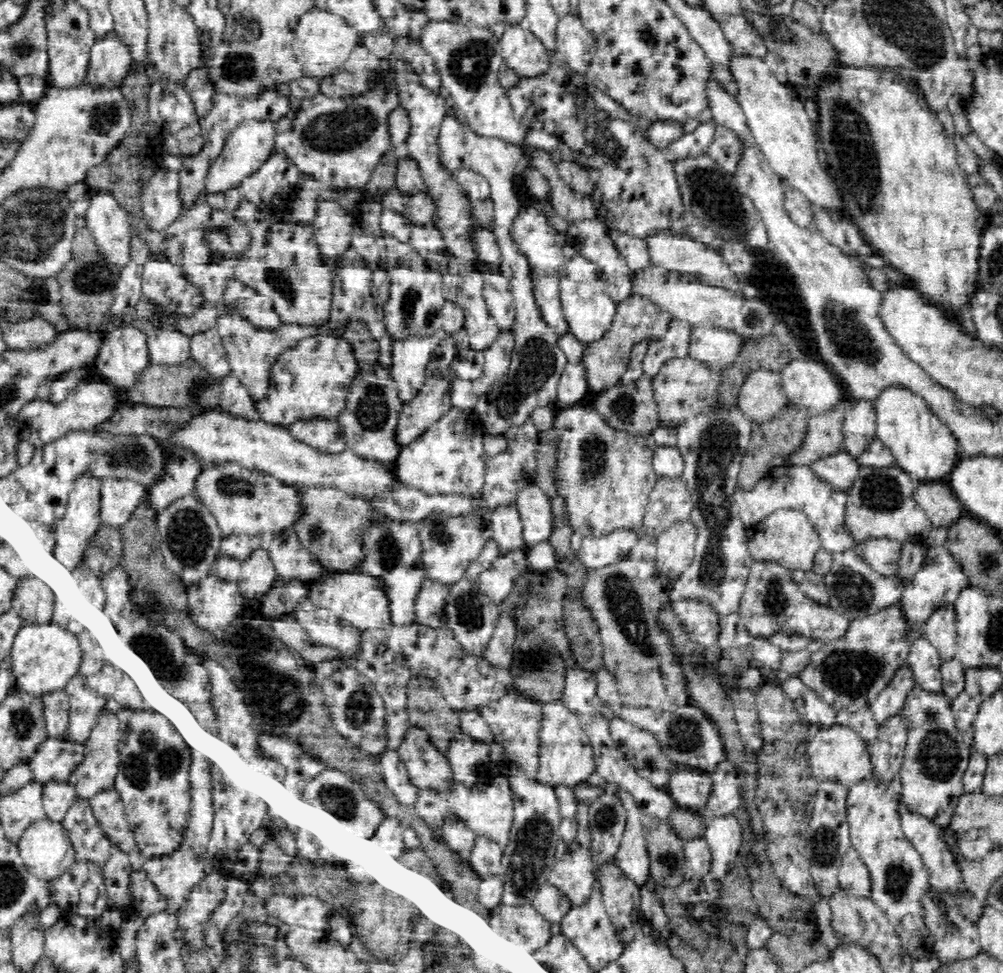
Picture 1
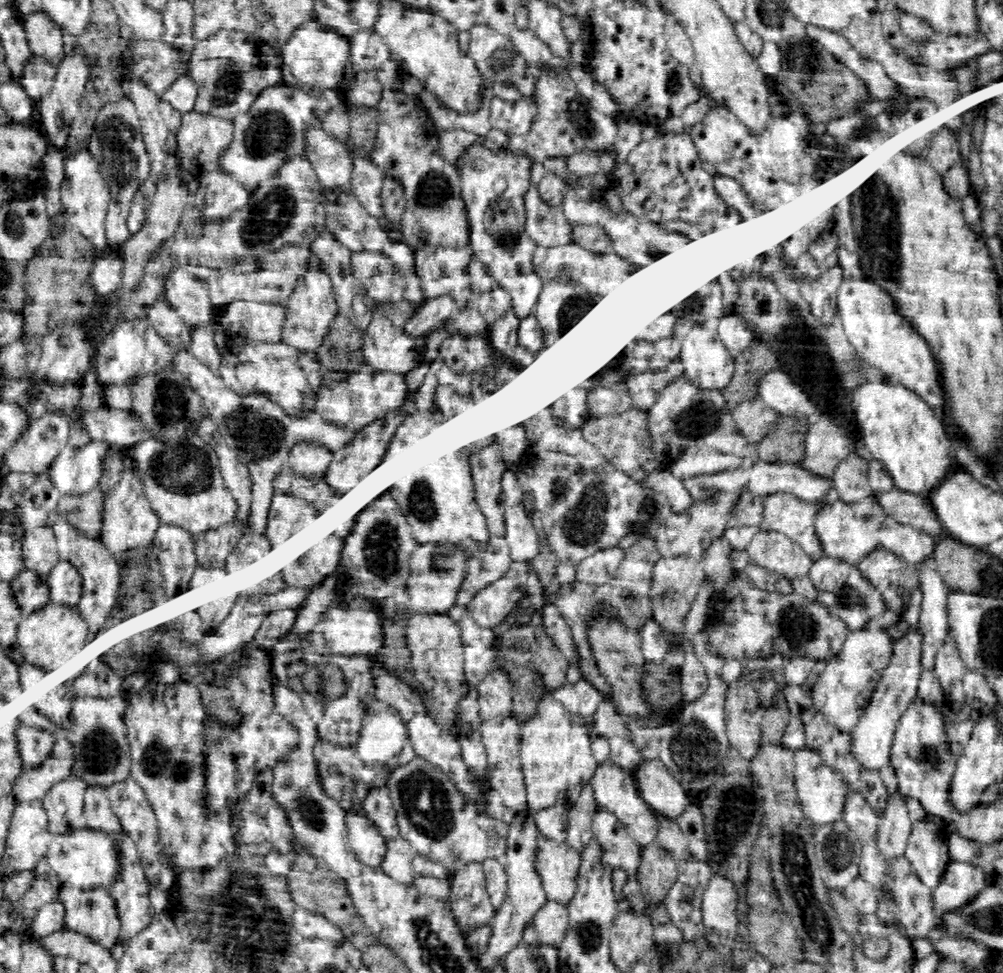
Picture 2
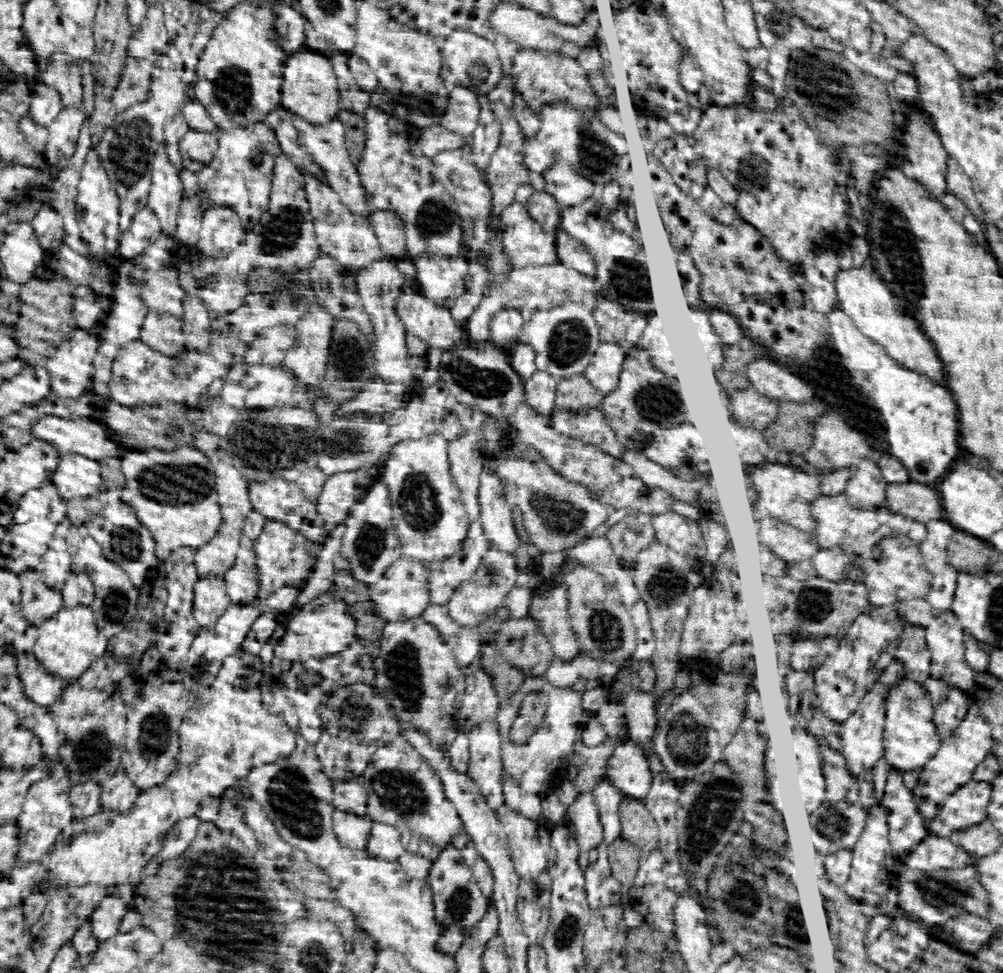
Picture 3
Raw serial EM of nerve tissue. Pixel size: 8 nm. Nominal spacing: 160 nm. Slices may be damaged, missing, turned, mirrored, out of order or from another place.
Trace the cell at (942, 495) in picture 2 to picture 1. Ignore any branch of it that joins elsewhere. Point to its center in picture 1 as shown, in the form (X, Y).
(995, 493)

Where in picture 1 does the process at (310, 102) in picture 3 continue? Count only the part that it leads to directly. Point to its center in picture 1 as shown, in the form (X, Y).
(323, 43)

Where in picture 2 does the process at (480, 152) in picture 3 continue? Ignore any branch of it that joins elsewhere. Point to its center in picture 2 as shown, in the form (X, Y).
(516, 119)

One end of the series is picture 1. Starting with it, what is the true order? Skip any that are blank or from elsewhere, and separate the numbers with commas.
1, 2, 3

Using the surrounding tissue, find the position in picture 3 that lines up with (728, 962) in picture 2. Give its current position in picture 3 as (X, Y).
(698, 947)

